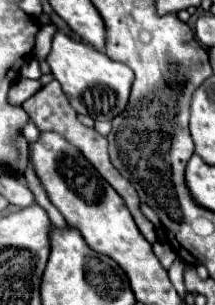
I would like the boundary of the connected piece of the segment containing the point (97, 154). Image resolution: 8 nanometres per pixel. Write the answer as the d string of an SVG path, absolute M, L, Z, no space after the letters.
M57 81L47 83L43 89L39 89L33 97L27 99L27 115L35 121L35 125L39 127L39 131L55 131L55 133L61 133L69 143L73 143L77 149L81 149L81 153L91 161L91 165L101 173L101 177L123 197L123 201L125 201L125 205L127 205L127 209L131 211L131 215L133 215L133 219L135 219L137 229L141 231L141 235L143 235L149 243L157 241L153 223L149 223L149 221L145 219L145 215L141 213L141 209L139 209L139 195L137 195L137 191L135 191L133 185L113 167L113 163L111 163L111 159L109 159L107 139L105 139L103 135L99 135L95 129L85 127L85 125L77 119L77 111L73 111L73 107L69 105L69 101L67 101L67 97L63 95L61 85L59 85Z

